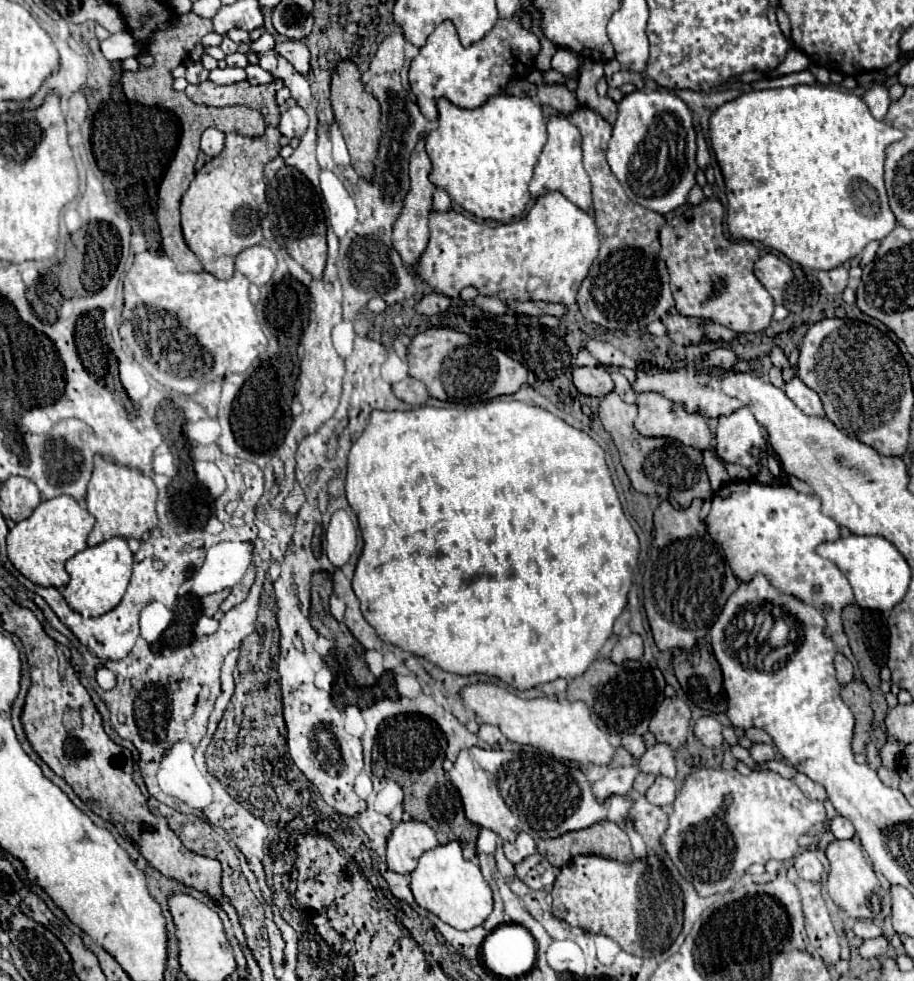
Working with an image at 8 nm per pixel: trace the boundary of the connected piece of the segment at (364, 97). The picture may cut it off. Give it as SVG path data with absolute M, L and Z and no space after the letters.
M341 59L337 63L337 69L333 73L333 81L331 81L331 103L333 103L333 111L335 111L335 119L339 121L339 129L345 137L349 155L351 155L351 165L357 171L357 175L361 179L371 181L373 177L373 161L377 157L377 147L379 147L379 139L381 139L381 127L379 127L379 103L377 99L365 91L365 85L361 83L361 73L357 69L357 65L349 59Z

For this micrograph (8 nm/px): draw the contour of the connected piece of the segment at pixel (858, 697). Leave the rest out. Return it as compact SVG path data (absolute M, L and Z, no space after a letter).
M851 681L841 689L841 697L855 715L855 735L853 735L853 751L865 753L871 733L871 693L863 681Z

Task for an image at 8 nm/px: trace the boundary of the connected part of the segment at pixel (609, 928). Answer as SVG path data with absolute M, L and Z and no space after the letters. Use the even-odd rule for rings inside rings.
M579 855L571 859L569 865L559 869L559 875L551 889L553 915L557 919L567 921L569 925L577 925L591 933L607 935L615 939L623 951L633 955L637 953L637 957L661 955L681 933L683 891L679 889L679 883L673 881L671 873L667 871L667 867L661 863L659 857L647 855L641 861L621 863L601 855ZM637 881L639 881L639 897L637 897Z

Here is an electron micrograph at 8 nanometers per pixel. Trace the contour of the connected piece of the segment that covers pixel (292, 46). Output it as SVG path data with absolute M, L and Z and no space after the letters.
M283 41L283 43L277 43L275 51L281 53L301 75L307 77L307 73L311 69L311 65L309 65L311 53L309 53L309 49L301 41Z

